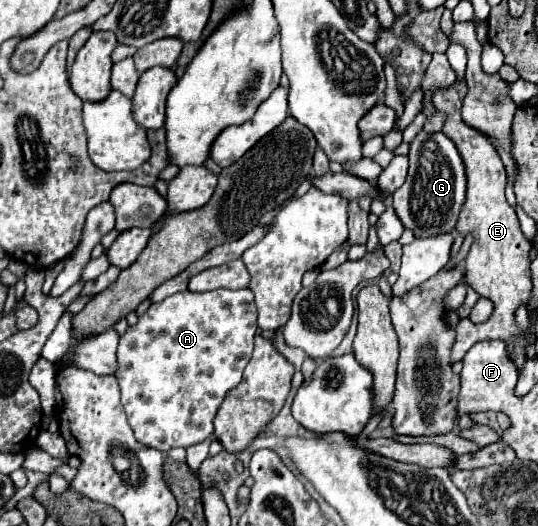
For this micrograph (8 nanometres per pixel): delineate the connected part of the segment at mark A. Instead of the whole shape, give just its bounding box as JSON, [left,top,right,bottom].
[117,290,257,452]

